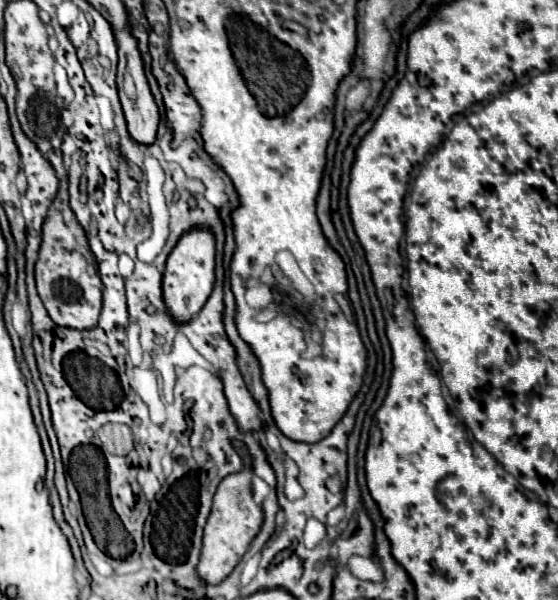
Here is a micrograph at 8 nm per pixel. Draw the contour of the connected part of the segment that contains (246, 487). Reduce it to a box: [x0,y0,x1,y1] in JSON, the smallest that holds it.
[197,440,263,584]

